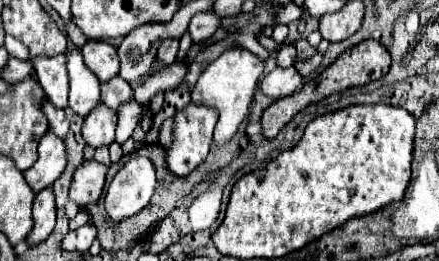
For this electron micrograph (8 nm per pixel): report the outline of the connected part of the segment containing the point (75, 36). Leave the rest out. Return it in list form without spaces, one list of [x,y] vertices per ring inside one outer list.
[[[65,23],[65,35],[69,37],[69,41],[75,45],[75,47],[79,47],[81,49],[81,45],[87,41],[87,37],[75,27],[75,23]]]

